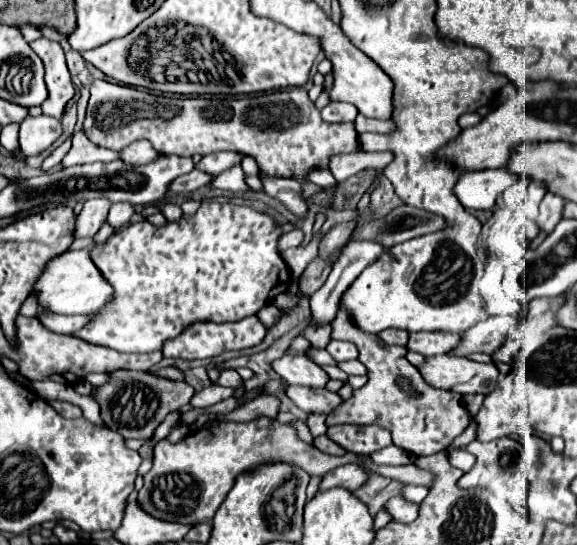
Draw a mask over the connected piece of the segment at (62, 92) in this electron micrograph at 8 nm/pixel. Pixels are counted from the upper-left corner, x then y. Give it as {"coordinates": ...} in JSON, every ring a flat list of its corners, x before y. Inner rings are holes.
{"coordinates":[[44,37,30,41,32,51,38,53,38,57,44,63,46,69,46,85,48,85,48,99,42,105,42,111,50,117,60,119,64,113,66,103,74,97,74,85,70,81,70,73,64,61,64,51,58,43,48,41]]}

